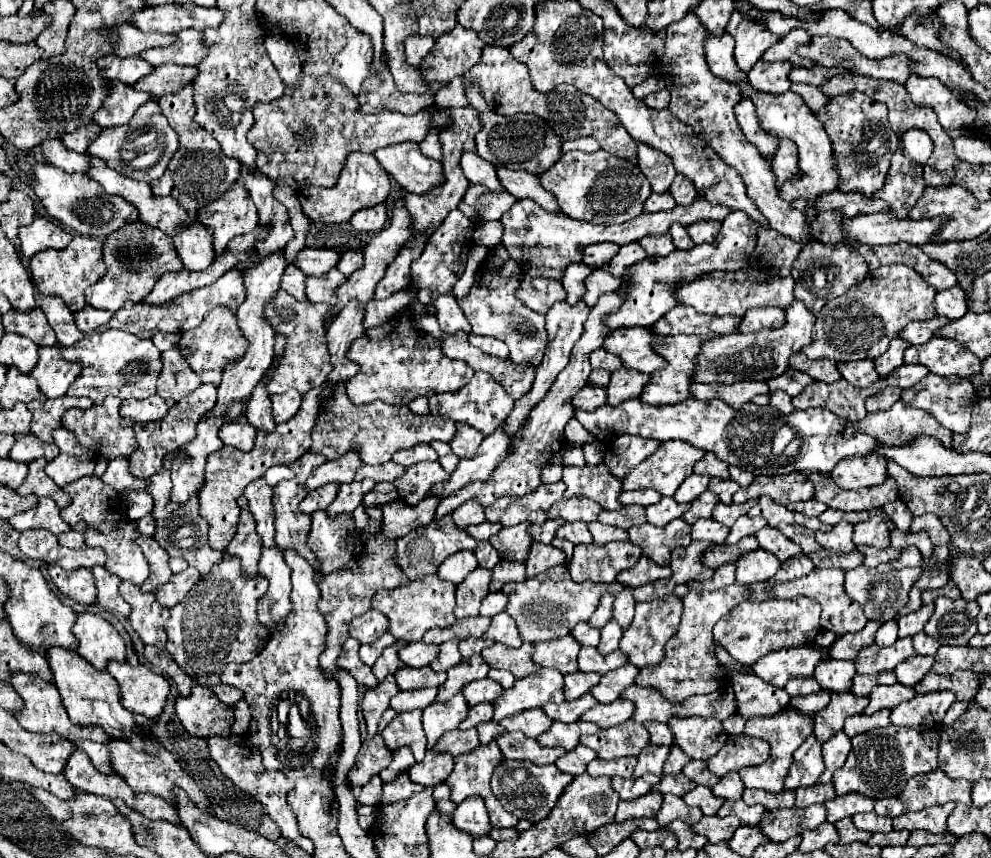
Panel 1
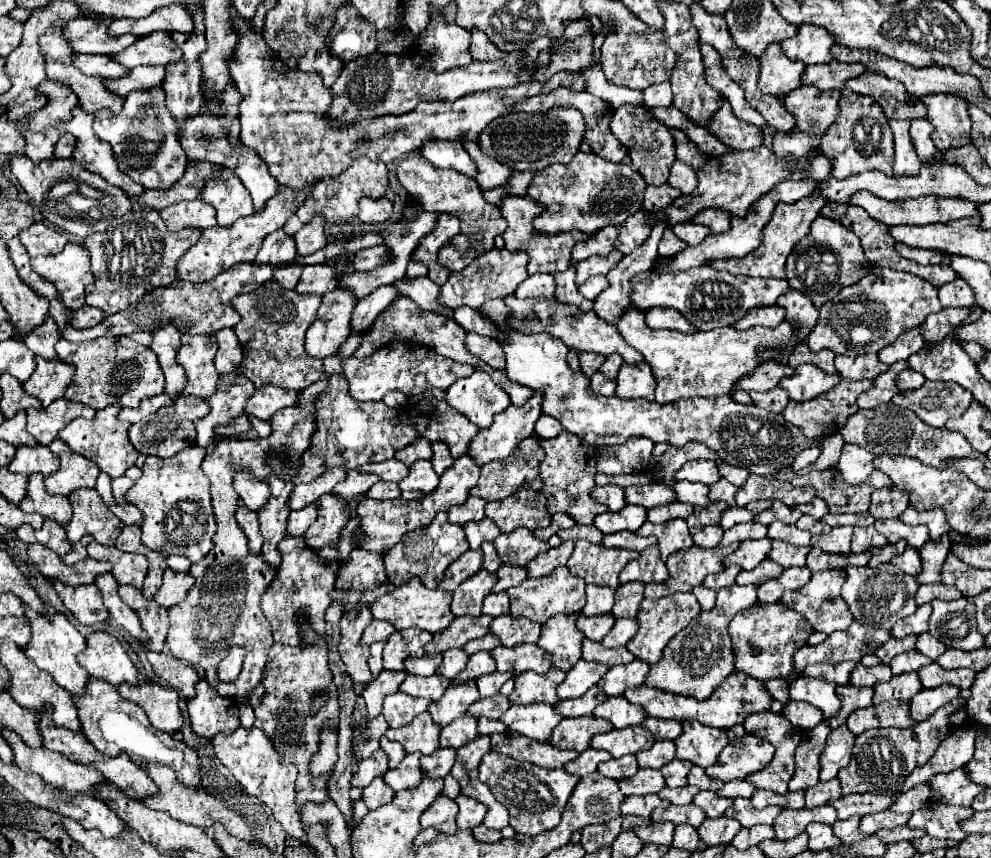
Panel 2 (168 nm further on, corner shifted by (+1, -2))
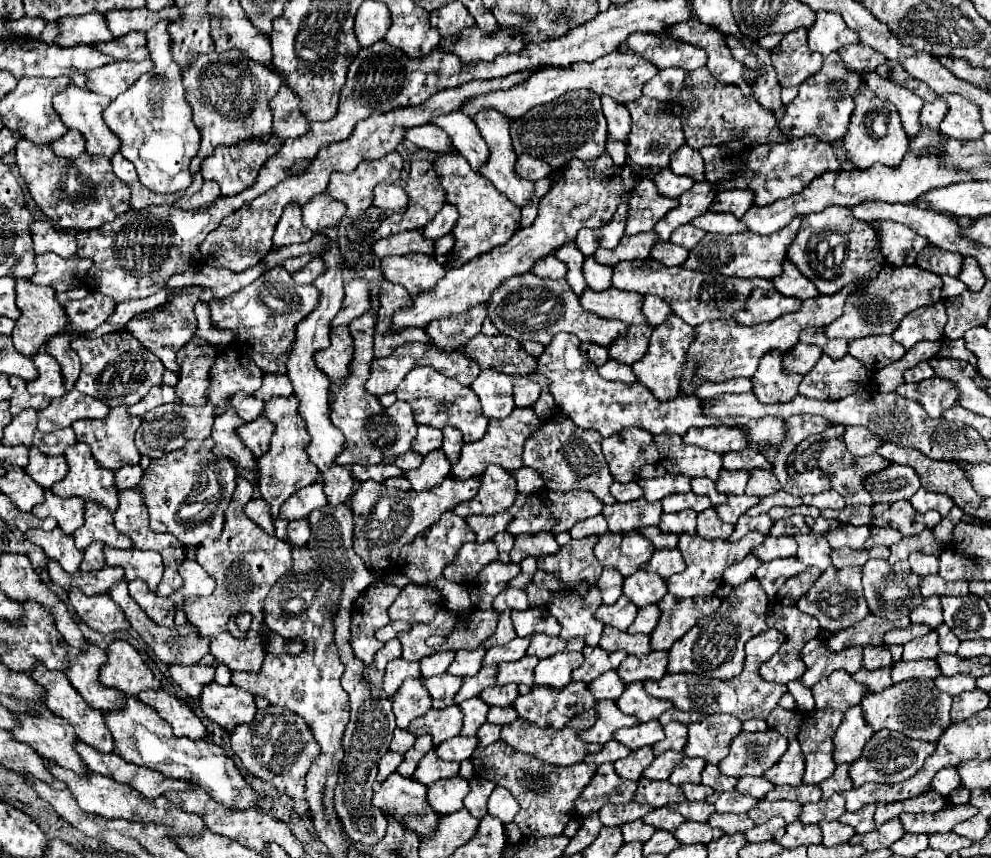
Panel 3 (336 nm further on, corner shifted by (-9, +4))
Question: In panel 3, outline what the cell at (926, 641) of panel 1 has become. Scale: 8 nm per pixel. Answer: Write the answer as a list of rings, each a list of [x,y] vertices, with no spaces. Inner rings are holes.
[[[943,623],[943,625],[939,625],[935,631],[937,631],[937,635],[939,635],[939,647],[941,647],[941,651],[943,651],[943,653],[955,653],[961,641],[951,633],[951,629]]]

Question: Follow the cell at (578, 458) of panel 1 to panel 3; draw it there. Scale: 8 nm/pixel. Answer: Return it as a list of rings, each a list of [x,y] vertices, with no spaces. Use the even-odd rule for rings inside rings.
[[[545,421],[537,433],[533,433],[523,445],[523,463],[541,473],[545,487],[551,491],[567,493],[567,491],[591,491],[601,503],[613,505],[615,497],[609,493],[609,469],[605,465],[605,457],[601,453],[603,437],[597,431],[577,429],[573,421]]]

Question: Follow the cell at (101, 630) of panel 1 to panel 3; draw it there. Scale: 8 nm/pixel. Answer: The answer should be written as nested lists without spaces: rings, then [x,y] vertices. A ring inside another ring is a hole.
[[[115,639],[107,647],[107,661],[99,669],[99,679],[103,685],[115,687],[127,695],[137,695],[139,691],[159,691],[161,683],[153,677],[137,649],[125,641]]]

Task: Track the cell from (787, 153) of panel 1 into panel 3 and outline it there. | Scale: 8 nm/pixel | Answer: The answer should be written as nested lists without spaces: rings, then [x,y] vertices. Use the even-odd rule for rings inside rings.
[[[831,53],[829,57],[823,59],[823,69],[817,73],[817,77],[809,77],[805,85],[799,87],[799,95],[785,107],[785,115],[779,123],[779,129],[789,137],[805,137],[805,135],[815,135],[819,141],[833,143],[841,139],[847,133],[849,127],[849,117],[853,113],[853,93],[859,89],[861,77],[857,73],[849,73],[843,65],[837,53]]]

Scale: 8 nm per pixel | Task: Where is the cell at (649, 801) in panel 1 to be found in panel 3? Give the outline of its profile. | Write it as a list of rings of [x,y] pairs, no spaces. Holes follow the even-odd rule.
[[[639,779],[639,789],[635,793],[637,803],[649,803],[653,807],[663,807],[669,803],[681,803],[685,795],[681,789],[669,781],[649,781]]]

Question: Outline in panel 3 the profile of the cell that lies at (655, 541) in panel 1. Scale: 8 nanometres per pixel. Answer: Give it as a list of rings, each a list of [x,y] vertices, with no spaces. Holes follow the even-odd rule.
[[[685,509],[679,513],[671,513],[671,515],[663,513],[659,529],[663,529],[665,533],[675,533],[675,535],[681,535],[681,533],[697,535],[695,519],[697,519],[697,513],[693,509]]]

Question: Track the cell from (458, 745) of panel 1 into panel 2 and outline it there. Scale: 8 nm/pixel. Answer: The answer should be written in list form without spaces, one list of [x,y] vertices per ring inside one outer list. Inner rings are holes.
[[[461,715],[459,719],[451,721],[445,729],[441,729],[439,743],[441,747],[459,749],[471,743],[477,737],[477,719],[473,715]]]

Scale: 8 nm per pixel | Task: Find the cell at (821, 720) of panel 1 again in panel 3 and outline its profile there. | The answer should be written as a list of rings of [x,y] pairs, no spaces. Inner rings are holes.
[[[859,669],[853,679],[861,685],[867,687],[869,693],[881,693],[883,689],[887,689],[889,685],[893,685],[889,681],[889,669],[877,669],[877,673],[869,673],[867,669]]]

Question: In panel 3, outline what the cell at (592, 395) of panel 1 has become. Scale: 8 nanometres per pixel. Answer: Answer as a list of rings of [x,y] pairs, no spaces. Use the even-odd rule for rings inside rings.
[[[609,359],[605,365],[599,367],[599,375],[609,379],[609,381],[619,381],[619,383],[627,383],[627,385],[635,381],[631,367],[629,365],[627,367],[625,365],[617,365],[617,361],[613,361],[613,359]]]

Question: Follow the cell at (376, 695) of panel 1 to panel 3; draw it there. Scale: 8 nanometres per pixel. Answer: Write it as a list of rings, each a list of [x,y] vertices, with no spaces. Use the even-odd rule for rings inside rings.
[[[401,657],[389,661],[389,665],[385,669],[385,677],[383,677],[383,691],[385,691],[385,695],[391,699],[407,677],[421,677],[419,663],[413,663],[413,661],[409,663],[409,661],[401,659]]]

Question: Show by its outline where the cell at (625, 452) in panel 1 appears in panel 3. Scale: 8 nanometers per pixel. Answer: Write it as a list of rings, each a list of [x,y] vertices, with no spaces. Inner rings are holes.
[[[629,427],[617,437],[603,439],[601,447],[613,479],[621,483],[633,481],[633,473],[639,467],[659,461],[659,451],[655,447],[653,435],[641,427]]]

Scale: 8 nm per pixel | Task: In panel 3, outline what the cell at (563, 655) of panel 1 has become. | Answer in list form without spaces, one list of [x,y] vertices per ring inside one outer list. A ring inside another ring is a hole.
[[[591,589],[587,597],[561,597],[561,601],[553,601],[549,607],[551,615],[557,617],[561,625],[559,637],[585,639],[585,645],[595,647],[599,643],[603,625],[593,617],[597,607],[601,605],[599,589]]]

